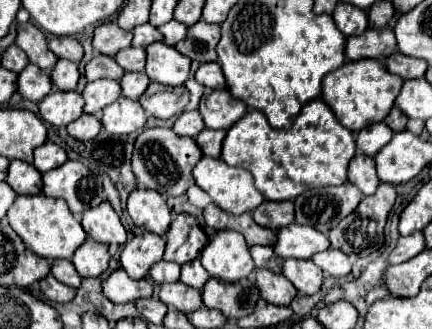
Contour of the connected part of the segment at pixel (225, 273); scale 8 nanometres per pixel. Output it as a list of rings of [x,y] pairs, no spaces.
[[[217,231],[201,251],[201,263],[211,277],[223,281],[239,281],[255,267],[249,247],[239,231]]]

